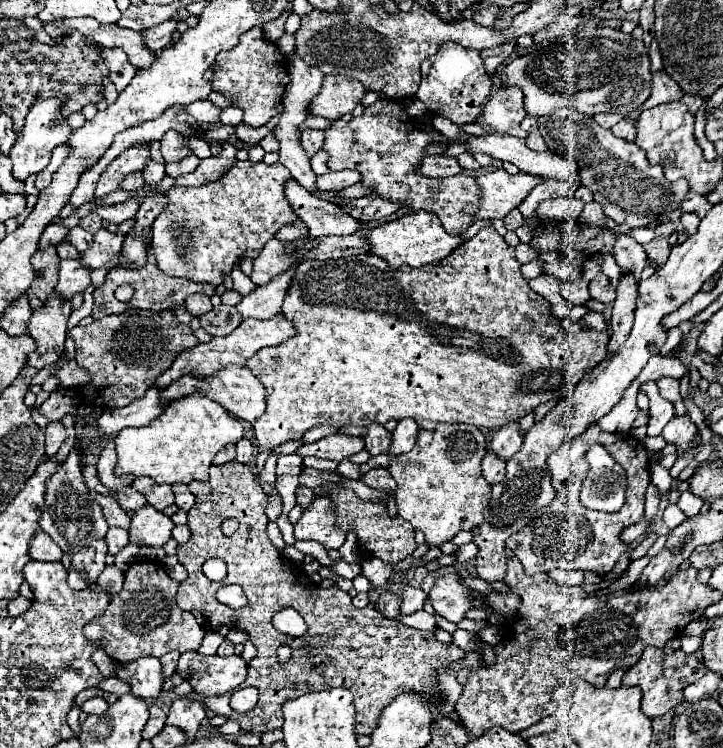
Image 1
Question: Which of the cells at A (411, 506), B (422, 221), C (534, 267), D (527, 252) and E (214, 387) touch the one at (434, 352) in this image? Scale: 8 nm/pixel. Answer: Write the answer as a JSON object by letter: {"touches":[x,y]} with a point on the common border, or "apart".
{"A":{"touches":[450,423]},"B":{"touches":[409,266]},"C":{"touches":[522,275]},"D":{"touches":[516,257]},"E":{"touches":[263,387]}}

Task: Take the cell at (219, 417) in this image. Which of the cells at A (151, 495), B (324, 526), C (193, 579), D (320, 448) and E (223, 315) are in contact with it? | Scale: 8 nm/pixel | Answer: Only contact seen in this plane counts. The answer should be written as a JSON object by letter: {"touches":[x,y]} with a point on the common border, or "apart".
{"A":{"touches":[153,479]},"B":"apart","C":{"touches":[201,480]},"D":"apart","E":"apart"}

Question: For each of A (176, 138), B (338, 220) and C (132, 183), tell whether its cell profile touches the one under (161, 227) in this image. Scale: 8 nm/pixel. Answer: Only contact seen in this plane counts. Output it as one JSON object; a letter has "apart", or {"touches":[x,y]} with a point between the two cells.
{"A":"apart","B":{"touches":[287,200]},"C":"apart"}

